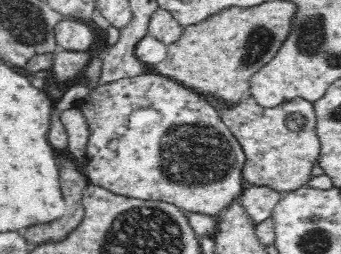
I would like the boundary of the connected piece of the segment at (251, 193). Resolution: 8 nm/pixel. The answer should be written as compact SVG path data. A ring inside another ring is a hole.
M248 184L239 195L240 203L245 208L247 215L256 224L272 217L272 211L281 198L279 191L272 187Z

